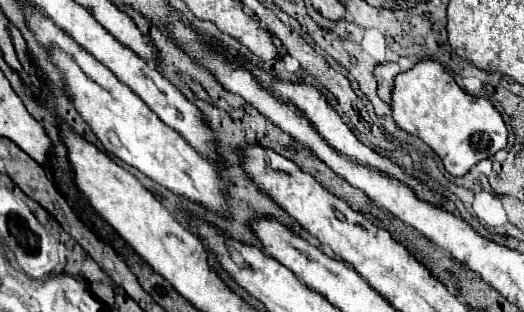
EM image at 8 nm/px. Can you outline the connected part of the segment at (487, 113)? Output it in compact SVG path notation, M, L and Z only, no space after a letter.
M421 60L417 62L411 70L401 72L395 78L395 88L393 88L393 120L397 122L399 128L405 132L421 138L425 144L433 148L433 152L443 160L445 170L451 176L463 176L467 174L477 162L493 156L497 150L505 148L507 144L507 126L501 118L501 114L495 110L495 106L487 98L475 98L467 92L463 92L453 76L435 60Z

